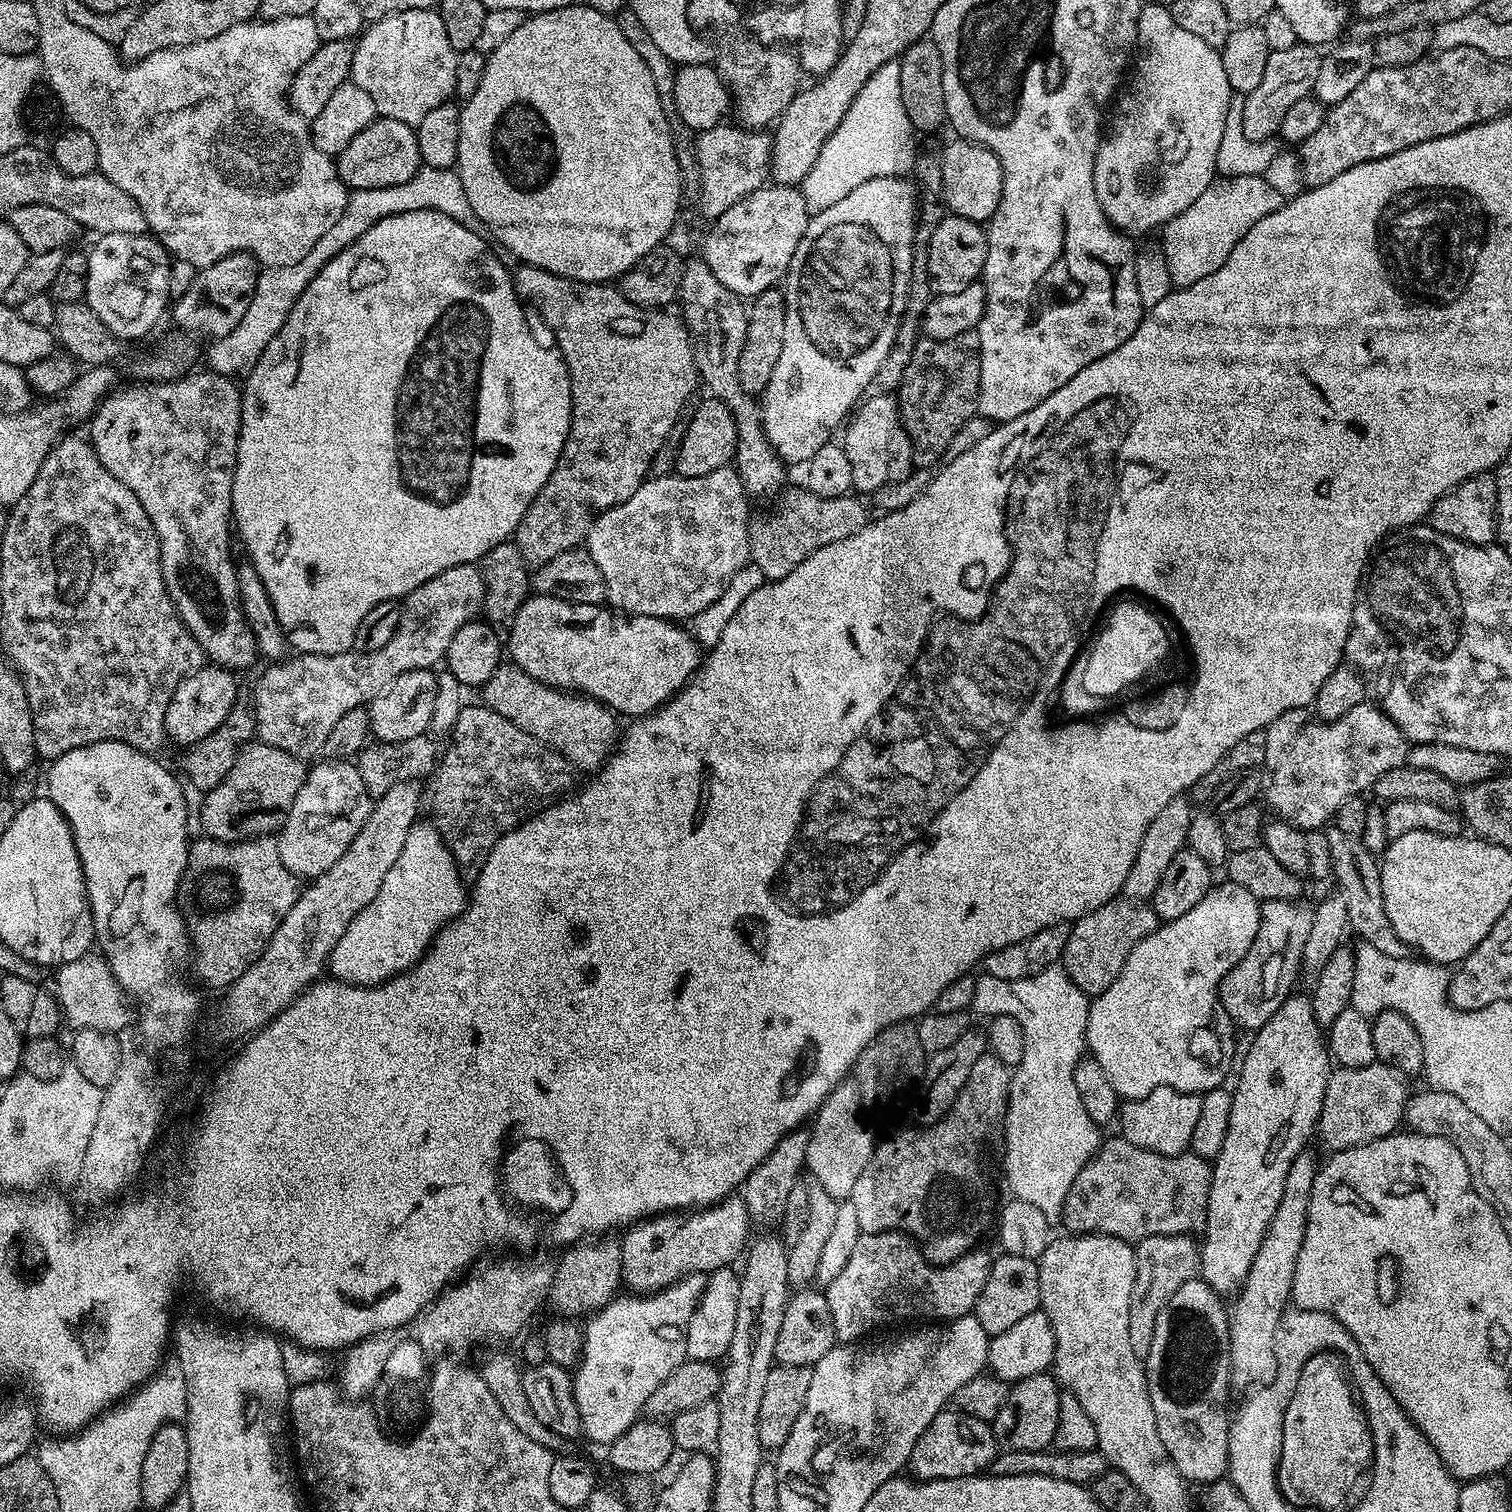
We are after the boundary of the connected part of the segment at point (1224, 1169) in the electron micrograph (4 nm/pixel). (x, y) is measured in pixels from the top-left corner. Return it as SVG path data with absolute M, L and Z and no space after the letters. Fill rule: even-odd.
M1307 995L1289 996L1286 1002L1278 1006L1278 1010L1274 1010L1274 1018L1270 1018L1270 1022L1255 1029L1253 1045L1242 1071L1234 1080L1236 1088L1231 1089L1230 1126L1226 1130L1226 1142L1222 1142L1222 1150L1212 1164L1208 1217L1202 1229L1205 1240L1198 1248L1199 1275L1216 1292L1235 1294L1244 1287L1250 1262L1254 1262L1254 1254L1258 1254L1258 1246L1262 1246L1262 1238L1270 1226L1270 1218L1274 1218L1274 1210L1278 1210L1290 1162L1305 1151L1307 1144L1304 1143L1311 1136L1313 1139L1317 1131L1329 1071L1328 1045L1322 1035L1322 1025L1314 1018L1312 1001Z

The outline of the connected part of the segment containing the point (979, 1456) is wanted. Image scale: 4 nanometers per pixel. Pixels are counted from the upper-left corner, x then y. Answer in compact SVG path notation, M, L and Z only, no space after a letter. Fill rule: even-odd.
M945 1410L937 1414L934 1422L930 1422L930 1426L922 1434L922 1438L914 1442L914 1450L910 1454L907 1467L910 1472L912 1468L911 1475L920 1482L957 1480L963 1476L978 1476L991 1469L997 1455L996 1435L992 1432L989 1421L955 1410Z

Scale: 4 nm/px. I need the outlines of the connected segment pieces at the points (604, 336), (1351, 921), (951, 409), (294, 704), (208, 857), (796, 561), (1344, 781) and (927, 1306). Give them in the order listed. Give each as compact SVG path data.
M520 264L515 269L514 283L516 295L529 309L536 308L537 314L544 319L545 326L556 335L557 345L555 344L555 347L558 349L560 357L564 359L565 366L568 367L568 377L572 387L572 417L570 418L568 437L562 446L560 457L546 486L542 486L542 490L538 490L534 502L530 502L522 522L516 527L514 533L514 543L518 546L518 550L522 550L522 558L527 562L529 569L535 570L546 562L550 562L550 558L558 558L558 554L577 547L587 537L590 526L602 513L626 502L626 498L630 498L630 494L634 494L634 490L638 490L638 486L644 483L652 467L652 461L655 460L661 448L669 443L668 435L675 430L676 423L678 423L677 428L681 423L680 411L683 410L684 403L691 398L692 391L698 388L698 377L696 363L692 357L692 341L688 329L675 315L667 316L669 313L664 310L634 306L634 302L630 302L619 290L608 284L587 284L570 278L562 278L558 274L550 274L550 270L542 270L538 266L529 264Z
M1335 826L1327 829L1330 844L1330 862L1332 863L1331 879L1336 880L1335 891L1346 902L1348 928L1356 931L1363 943L1374 946L1374 950L1382 954L1390 954L1390 958L1408 956L1408 945L1398 938L1394 926L1390 926L1390 918L1386 918L1384 899L1382 898L1382 878L1380 877L1380 860L1366 850L1363 839L1354 834L1346 834Z
M979 331L954 334L954 338L945 340L922 338L916 343L898 389L900 422L912 443L912 462L916 468L932 468L943 461L950 438L962 430L970 417L977 415L979 393Z
M459 564L458 566L450 566L450 570L442 570L442 574L434 574L434 578L430 578L430 582L422 582L422 586L418 586L410 595L403 597L400 604L400 621L398 622L398 630L394 630L394 638L390 638L390 642L386 642L386 646L382 646L379 650L370 650L369 652L357 652L349 650L342 654L330 654L329 656L310 656L307 654L293 655L293 660L289 658L281 659L279 662L269 663L268 669L261 674L256 680L256 685L252 688L252 697L250 703L252 712L256 716L256 736L259 743L269 744L270 746L278 746L278 750L286 750L286 754L294 754L301 758L309 758L315 752L319 753L323 749L326 738L330 738L330 730L334 730L335 724L342 719L342 714L347 714L349 710L355 708L363 708L371 704L372 699L382 690L386 690L390 685L398 679L402 674L406 674L410 670L429 670L435 669L436 663L443 661L448 655L448 647L450 646L450 638L454 638L454 634L458 634L458 630L462 630L462 626L466 626L470 621L477 619L481 615L484 606L484 583L482 582L482 574L476 564Z
M257 836L241 840L239 844L227 844L221 840L196 838L191 841L184 877L180 880L178 907L184 913L188 926L190 948L194 955L190 968L208 988L226 990L264 953L264 947L272 941L274 930L286 918L290 906L300 897L301 881L293 872L282 866L280 845L272 836Z
M788 486L779 493L778 499L776 509L761 524L748 525L748 554L751 563L762 570L765 581L786 578L786 574L814 554L814 550L830 546L830 542L838 542L841 538L850 538L850 534L858 534L870 519L870 513L860 501L863 499L856 494L822 498L810 494L802 486Z
M1365 702L1354 706L1354 710L1346 710L1346 714L1342 714L1342 718L1337 720L1329 720L1327 722L1310 722L1302 730L1302 734L1298 734L1298 738L1294 738L1294 746L1290 746L1290 754L1286 754L1286 758L1282 758L1282 762L1276 768L1271 769L1270 779L1266 784L1266 796L1268 792L1268 804L1267 807L1273 808L1275 815L1281 820L1285 820L1288 824L1294 825L1294 827L1301 830L1320 830L1325 827L1335 817L1336 811L1342 806L1342 802L1346 802L1350 798L1360 796L1367 793L1374 782L1378 782L1378 778L1382 778L1382 774L1386 774L1386 770L1391 768L1397 768L1402 766L1408 759L1408 753L1410 751L1410 742L1402 734L1402 730L1398 730L1398 726L1386 715L1383 710L1379 708L1375 703Z
M865 1232L859 1238L854 1246L854 1250L850 1253L850 1259L847 1260L846 1266L842 1266L842 1274L838 1274L838 1278L834 1278L826 1285L826 1295L828 1305L830 1306L830 1314L834 1318L834 1330L836 1331L837 1341L840 1342L856 1342L867 1332L872 1332L875 1328L880 1328L883 1324L892 1324L895 1320L912 1320L908 1322L947 1322L949 1320L957 1320L960 1316L969 1315L975 1309L978 1302L978 1294L982 1294L982 1286L986 1286L986 1278L990 1278L990 1270L992 1269L993 1257L987 1256L981 1250L973 1250L967 1252L965 1256L959 1256L953 1264L935 1265L927 1256L924 1255L919 1243L907 1232Z

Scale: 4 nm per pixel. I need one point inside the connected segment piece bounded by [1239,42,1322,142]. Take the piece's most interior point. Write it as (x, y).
(1290, 74)

